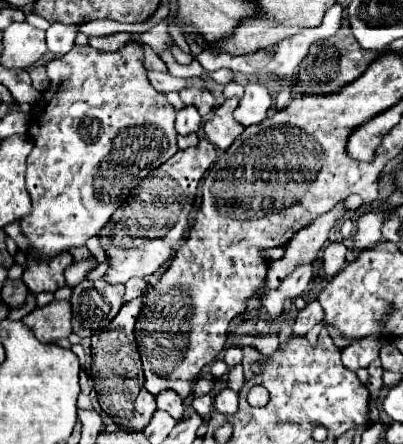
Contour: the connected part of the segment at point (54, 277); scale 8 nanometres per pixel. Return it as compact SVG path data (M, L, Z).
M61 252L49 260L37 260L27 256L27 266L23 272L23 282L35 294L39 292L55 292L57 288L65 286L65 268L73 262L69 252Z

